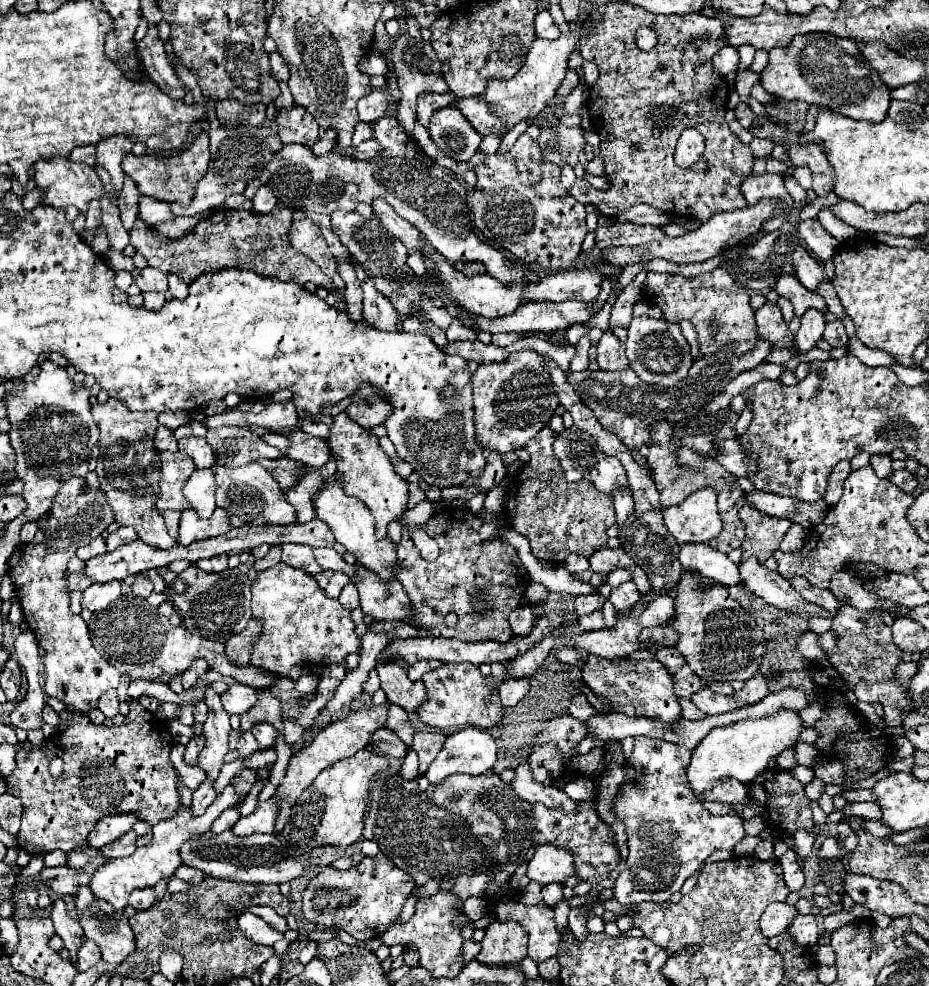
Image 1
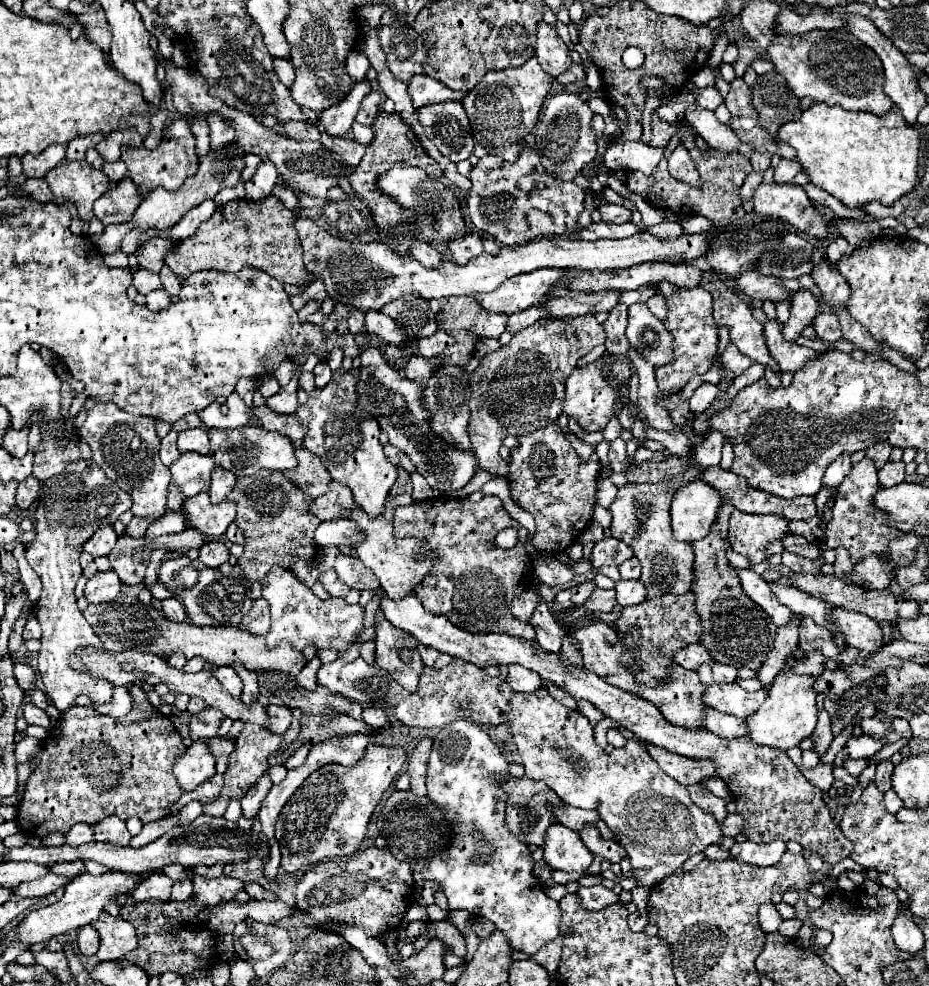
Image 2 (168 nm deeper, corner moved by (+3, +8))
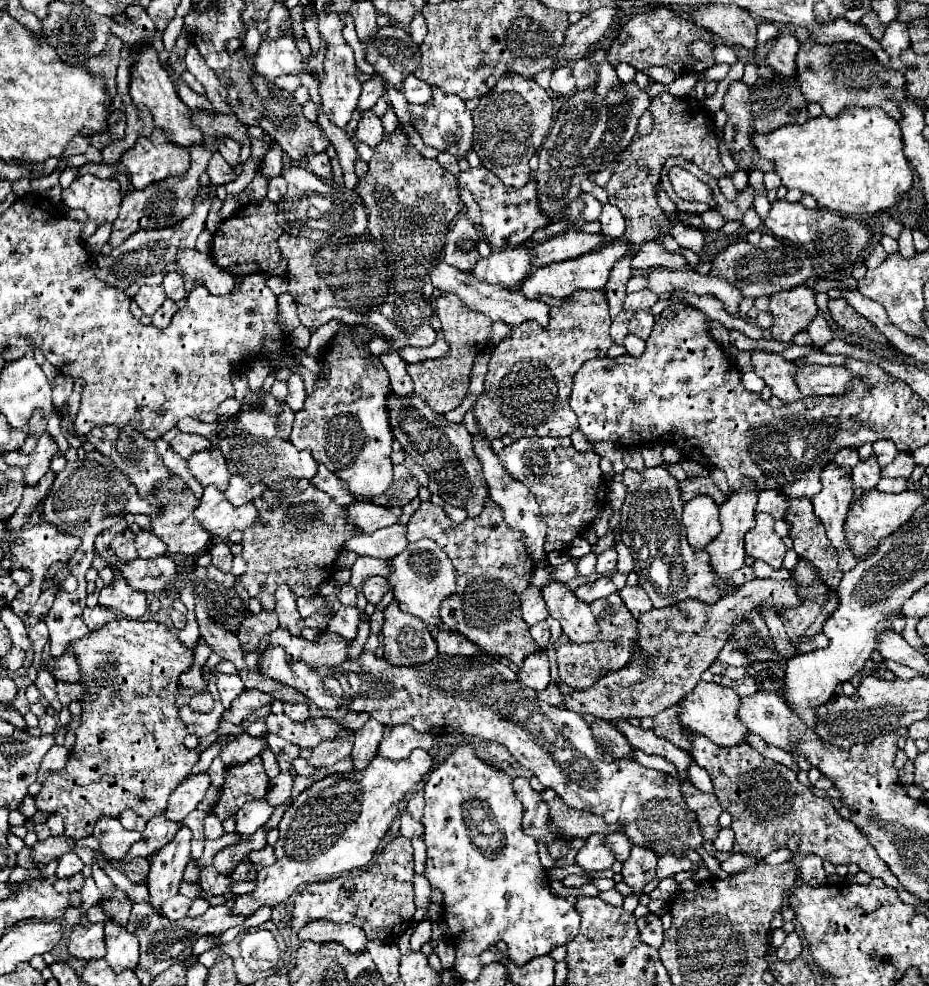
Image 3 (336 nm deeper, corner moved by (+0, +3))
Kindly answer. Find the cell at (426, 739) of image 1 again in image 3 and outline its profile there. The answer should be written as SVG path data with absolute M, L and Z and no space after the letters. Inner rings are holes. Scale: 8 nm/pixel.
M423 789L415 791L413 795L409 795L409 803L407 803L407 811L413 815L413 819L421 821L423 815Z

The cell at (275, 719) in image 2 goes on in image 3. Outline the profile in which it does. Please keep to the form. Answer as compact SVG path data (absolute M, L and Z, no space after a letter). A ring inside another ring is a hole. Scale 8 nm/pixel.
M285 705L285 715L289 715L293 721L305 721L305 719L309 719L307 705Z

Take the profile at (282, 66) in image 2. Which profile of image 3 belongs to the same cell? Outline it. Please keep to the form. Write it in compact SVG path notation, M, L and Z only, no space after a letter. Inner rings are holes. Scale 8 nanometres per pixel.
M281 75L281 77L275 79L275 83L277 83L277 87L281 87L281 89L285 89L285 91L291 91L291 93L293 93L297 87L301 87L301 81L299 81L297 75Z

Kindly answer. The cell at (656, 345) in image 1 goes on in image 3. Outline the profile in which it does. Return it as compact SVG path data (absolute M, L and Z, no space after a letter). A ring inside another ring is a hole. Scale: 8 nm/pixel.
M637 311L629 323L629 333L641 339L649 339L653 325L655 325L655 317L649 311Z

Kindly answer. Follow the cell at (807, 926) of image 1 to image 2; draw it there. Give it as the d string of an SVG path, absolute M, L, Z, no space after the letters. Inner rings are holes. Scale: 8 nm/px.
M792 918L792 920L784 920L782 924L780 924L780 934L782 936L788 936L788 938L794 938L796 934L798 934L798 930L802 928L802 920L798 920L798 918Z

